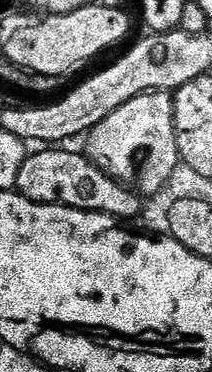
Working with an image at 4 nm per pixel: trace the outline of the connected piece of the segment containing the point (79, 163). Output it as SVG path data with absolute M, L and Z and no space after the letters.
M37 149L34 155L33 152L26 154L23 169L19 169L17 194L36 203L70 207L76 211L97 211L118 221L133 219L140 213L142 196L103 173L80 150L65 150L69 149Z

